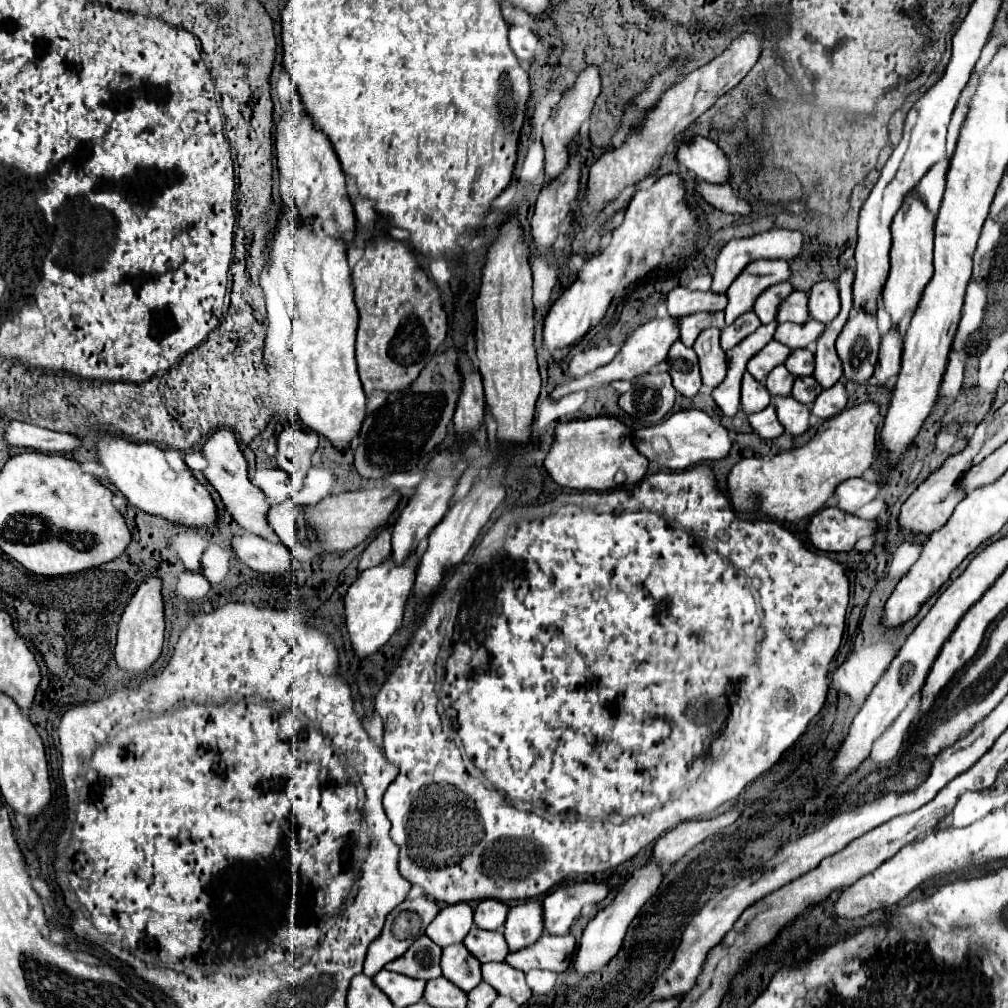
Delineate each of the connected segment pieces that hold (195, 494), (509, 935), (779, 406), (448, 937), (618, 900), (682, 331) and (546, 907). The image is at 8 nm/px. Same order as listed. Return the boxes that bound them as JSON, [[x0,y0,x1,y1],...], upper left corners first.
[[97,436,219,532],[503,902,541,952],[773,396,809,436],[425,904,473,948],[573,864,663,978],[677,312,725,346],[543,882,609,934]]

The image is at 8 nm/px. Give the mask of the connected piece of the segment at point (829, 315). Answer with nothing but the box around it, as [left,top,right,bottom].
[809,280,839,324]

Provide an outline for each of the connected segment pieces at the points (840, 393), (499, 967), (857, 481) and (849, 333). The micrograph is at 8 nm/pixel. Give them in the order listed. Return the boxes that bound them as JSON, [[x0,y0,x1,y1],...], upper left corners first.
[[811,382,847,420],[481,962,531,1004],[835,478,881,514],[837,308,881,384]]

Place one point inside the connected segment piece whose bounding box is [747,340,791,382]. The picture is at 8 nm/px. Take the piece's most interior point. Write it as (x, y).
(773, 354)

